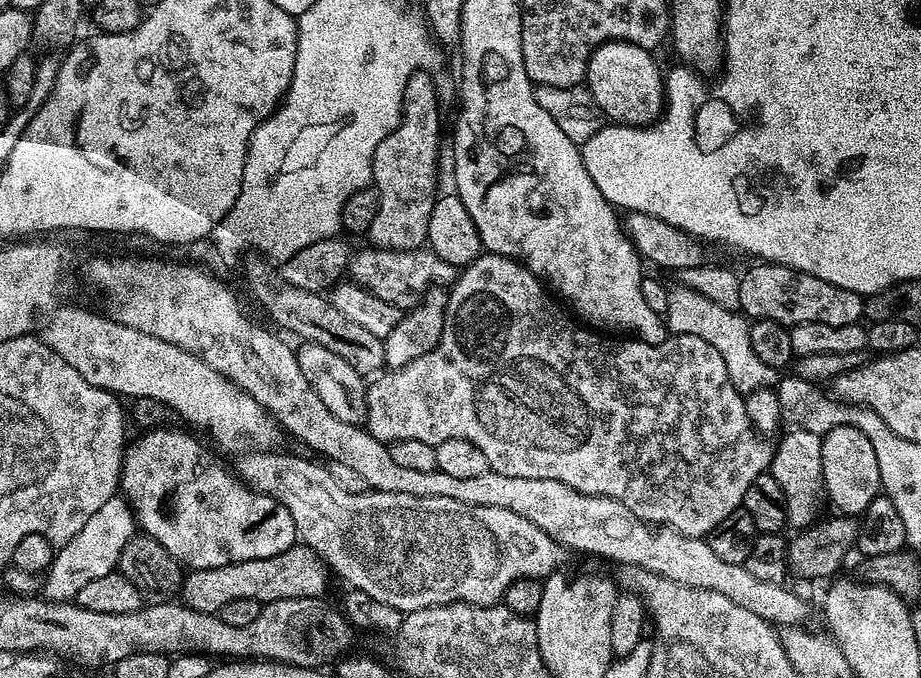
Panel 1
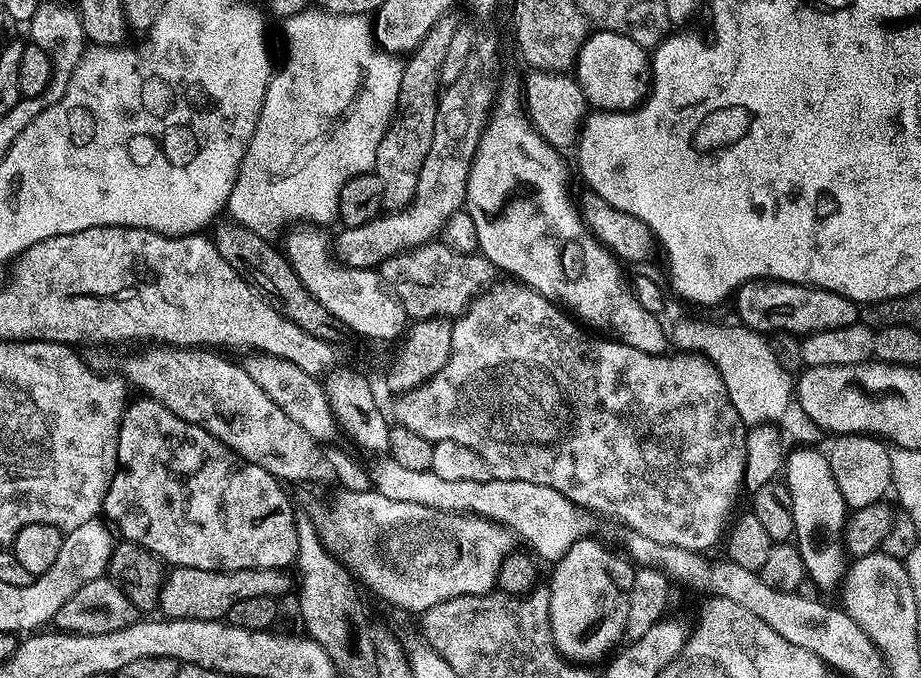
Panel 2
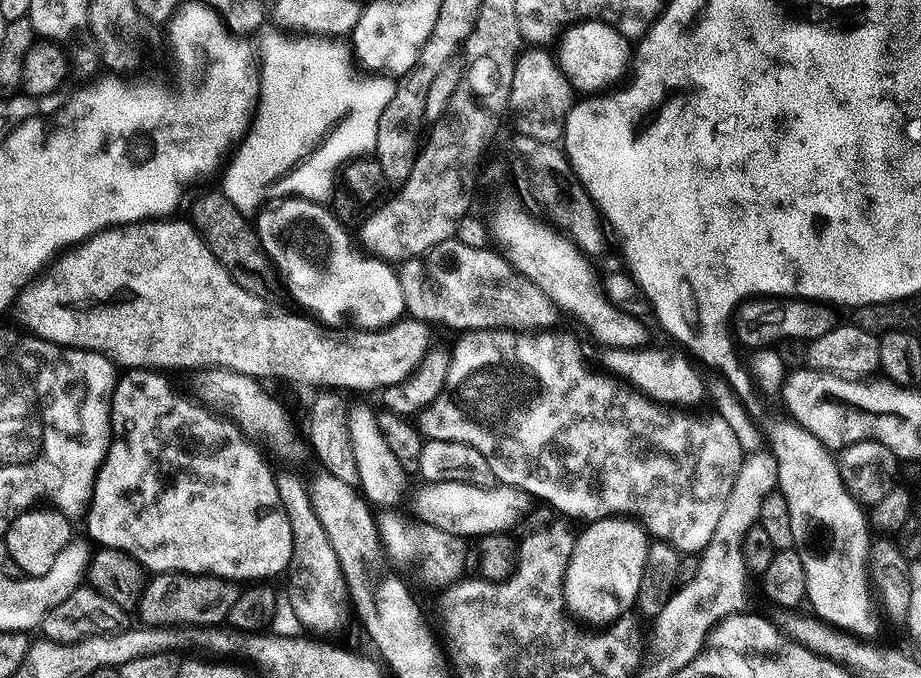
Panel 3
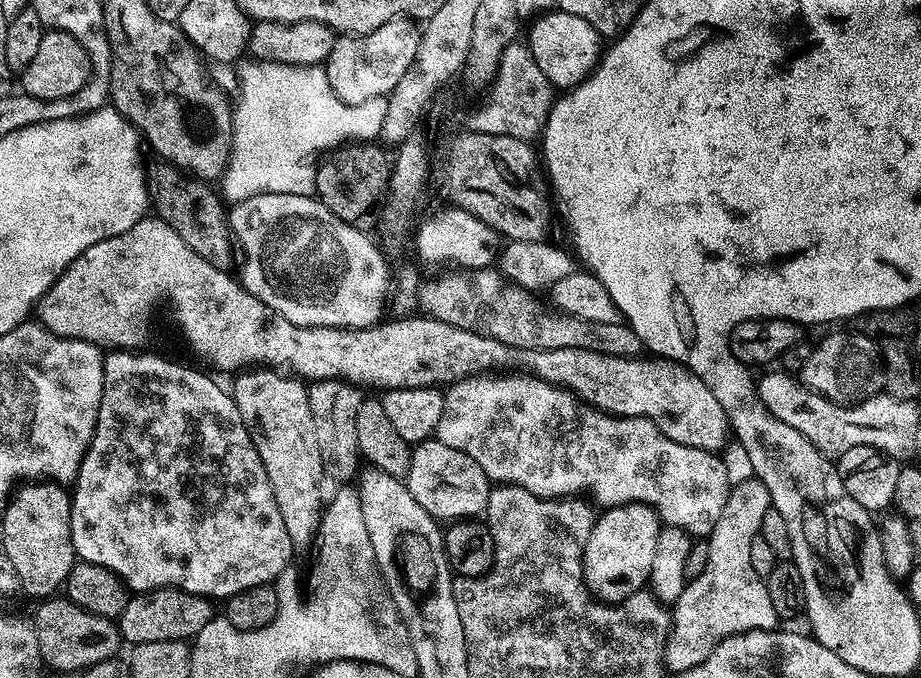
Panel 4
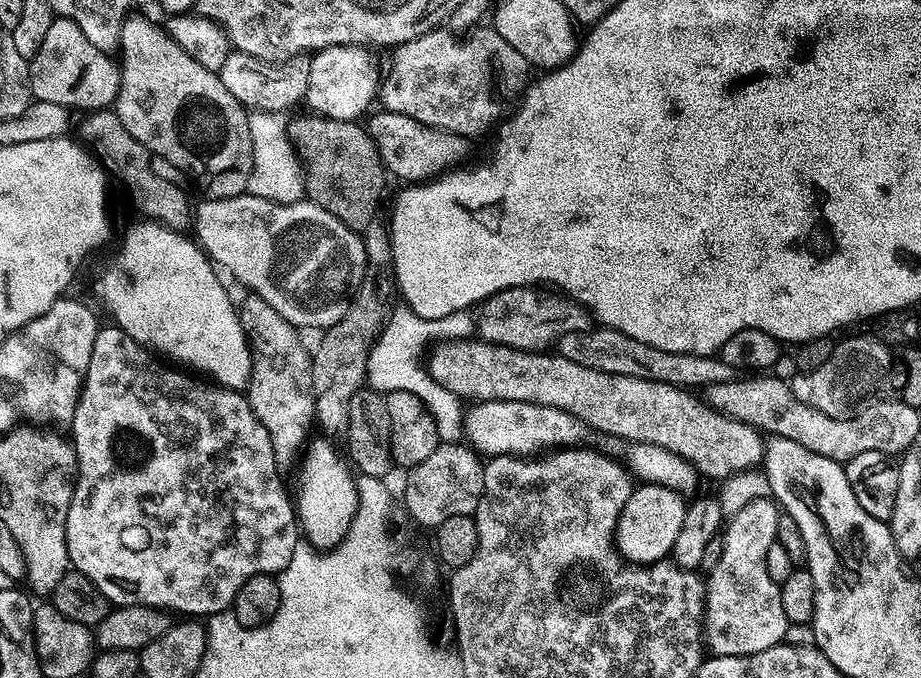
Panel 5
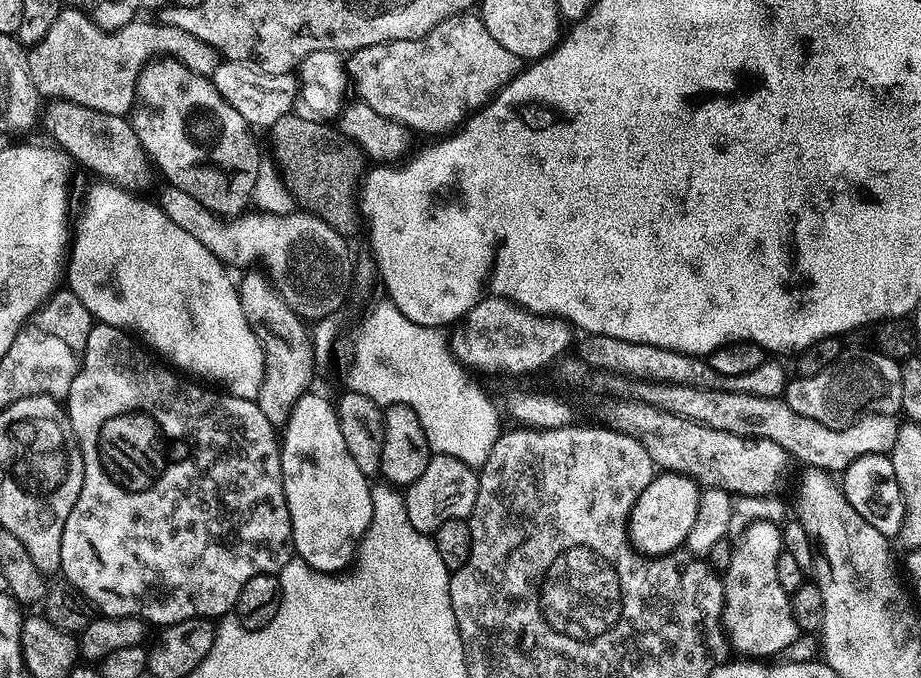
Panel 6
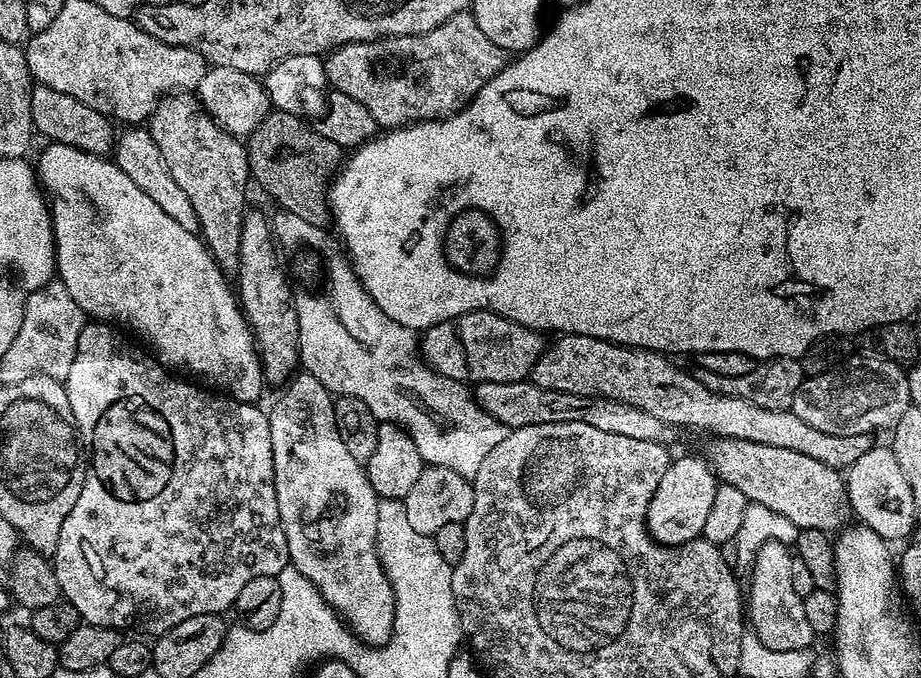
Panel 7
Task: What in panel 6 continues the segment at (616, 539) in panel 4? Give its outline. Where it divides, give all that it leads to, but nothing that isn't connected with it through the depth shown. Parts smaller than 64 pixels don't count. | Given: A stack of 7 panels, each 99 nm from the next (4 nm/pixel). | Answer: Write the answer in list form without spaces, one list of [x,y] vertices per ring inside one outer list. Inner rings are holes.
[[[666,471],[653,476],[650,486],[638,494],[638,502],[634,502],[628,516],[628,538],[632,547],[646,556],[664,556],[677,551],[687,541],[690,526],[694,526],[701,491],[700,485],[689,476]]]

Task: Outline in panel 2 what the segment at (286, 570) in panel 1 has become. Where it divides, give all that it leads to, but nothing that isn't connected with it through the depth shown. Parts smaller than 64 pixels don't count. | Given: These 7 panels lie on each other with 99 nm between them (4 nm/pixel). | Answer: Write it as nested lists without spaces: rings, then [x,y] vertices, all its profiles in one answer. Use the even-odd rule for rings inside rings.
[[[173,567],[165,575],[160,587],[158,612],[169,620],[222,620],[234,606],[234,602],[243,602],[245,598],[255,596],[283,597],[288,587],[293,587],[294,580],[283,568],[243,568],[233,572],[215,572],[197,568]]]

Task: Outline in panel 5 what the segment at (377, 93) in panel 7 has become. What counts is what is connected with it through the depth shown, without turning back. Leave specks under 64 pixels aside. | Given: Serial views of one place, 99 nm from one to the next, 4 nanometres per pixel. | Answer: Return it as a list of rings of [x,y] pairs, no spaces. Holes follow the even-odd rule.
[[[477,27],[471,34],[465,35],[468,36],[465,40],[455,40],[452,37],[455,35],[448,30],[433,30],[405,44],[395,45],[392,65],[382,76],[379,103],[384,103],[381,105],[389,112],[406,114],[406,118],[414,118],[426,126],[469,138],[482,135],[500,115],[505,115],[504,104],[515,105],[530,83],[528,60],[522,58],[522,54],[518,54],[518,50],[514,50],[514,46],[510,46],[510,42],[506,42],[495,27],[484,27]]]

